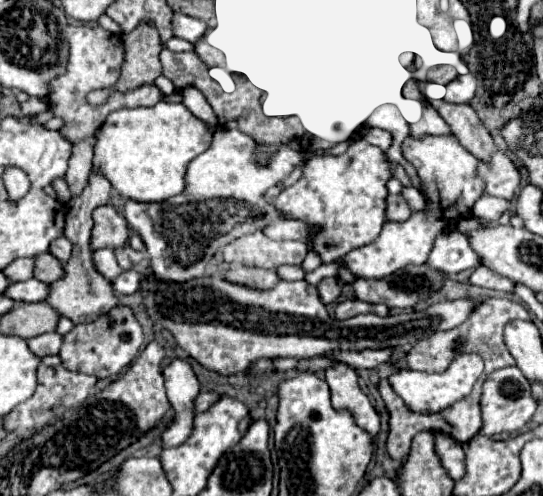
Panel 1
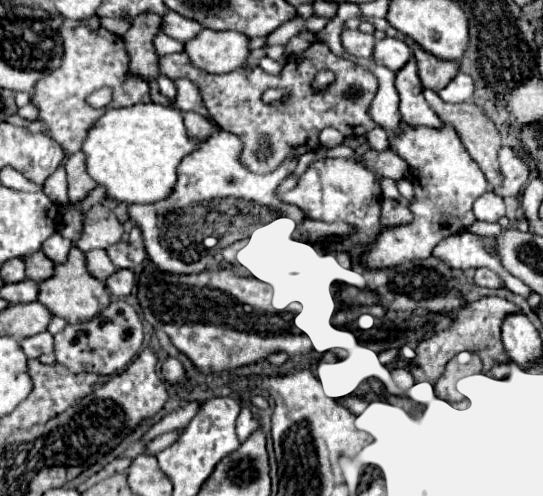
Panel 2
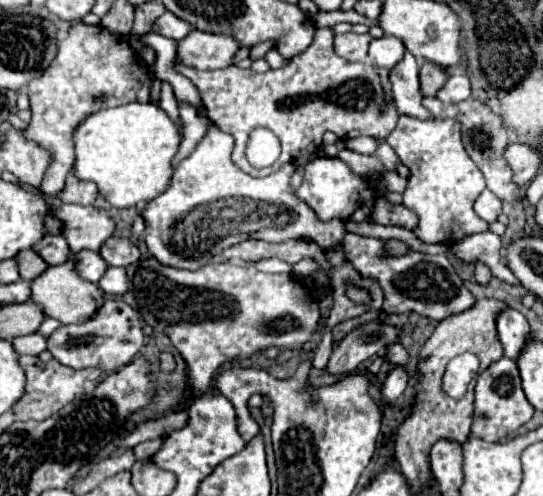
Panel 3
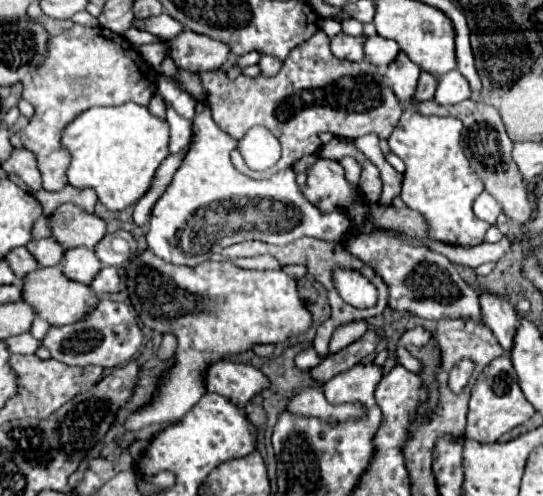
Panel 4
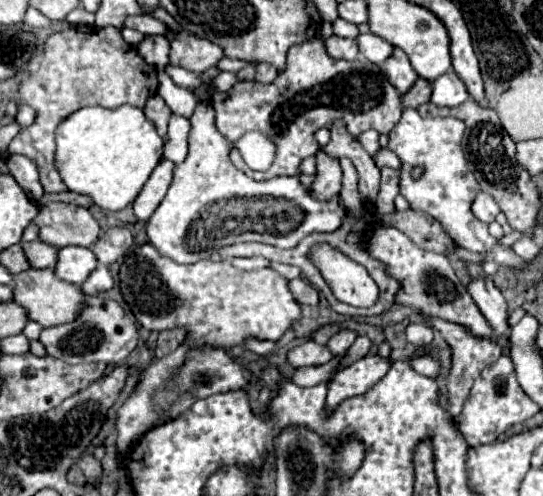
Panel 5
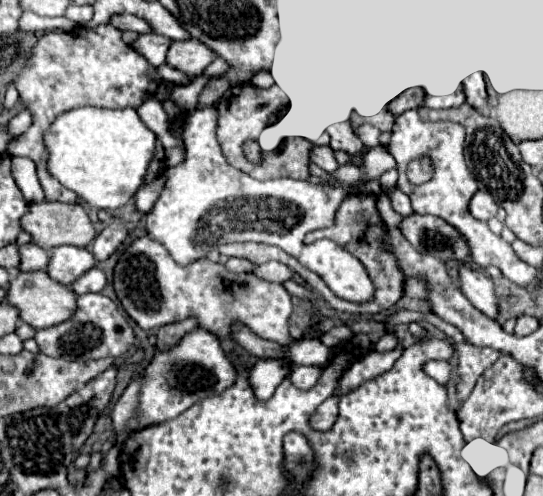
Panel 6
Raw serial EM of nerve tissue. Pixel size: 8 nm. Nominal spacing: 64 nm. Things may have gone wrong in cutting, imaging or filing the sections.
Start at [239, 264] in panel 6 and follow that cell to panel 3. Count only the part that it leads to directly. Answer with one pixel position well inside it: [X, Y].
[268, 266]

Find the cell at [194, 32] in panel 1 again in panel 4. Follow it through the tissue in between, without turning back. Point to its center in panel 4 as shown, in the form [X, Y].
[164, 27]

